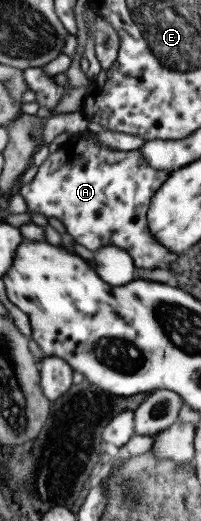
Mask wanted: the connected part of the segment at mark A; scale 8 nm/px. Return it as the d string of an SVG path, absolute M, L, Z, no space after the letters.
M85 129L76 135L69 135L65 143L59 145L59 149L48 153L44 162L38 166L33 179L17 187L27 207L27 213L58 219L72 239L91 252L108 245L120 247L132 257L136 270L156 269L159 263L165 263L169 251L151 235L145 215L150 199L170 171L154 170L142 160L138 149L120 151L103 147L92 138L92 134Z

